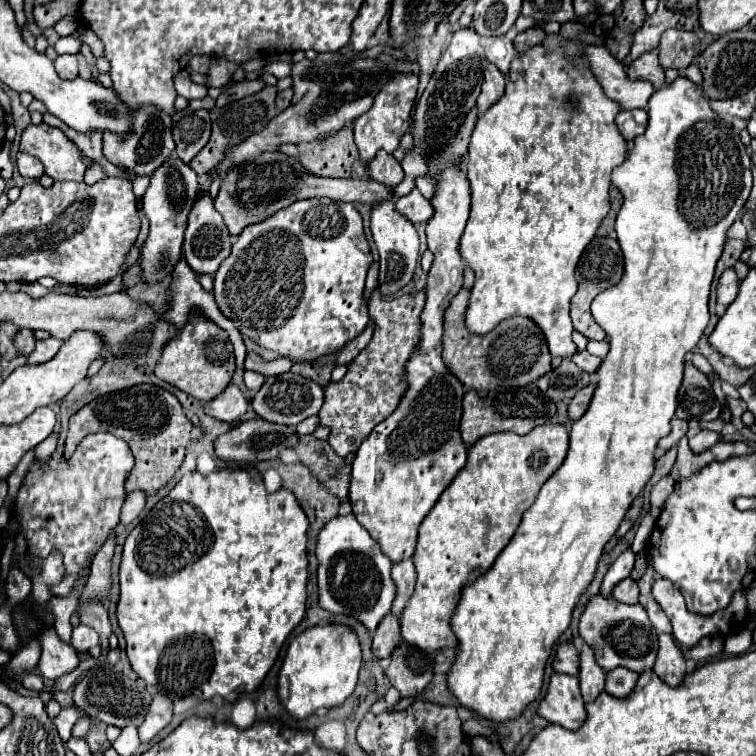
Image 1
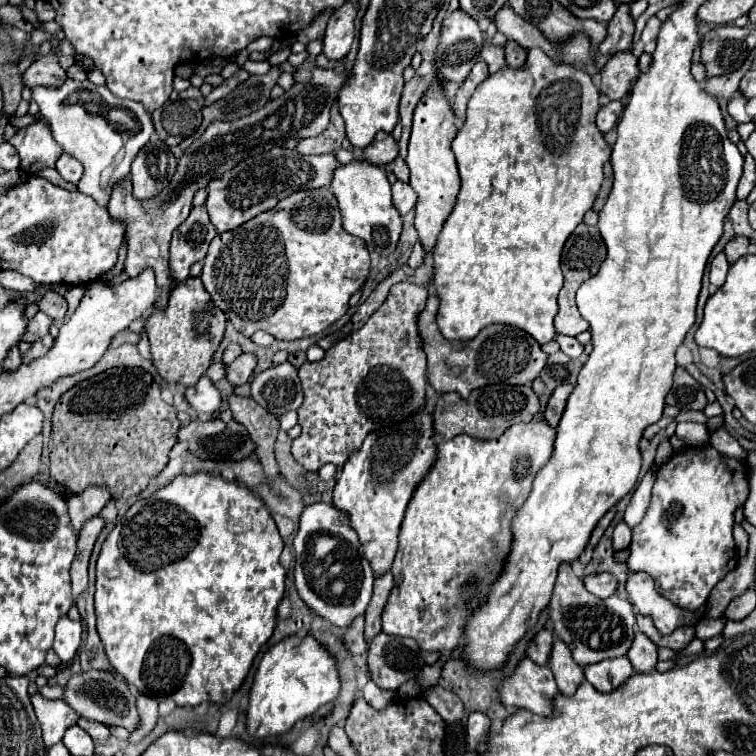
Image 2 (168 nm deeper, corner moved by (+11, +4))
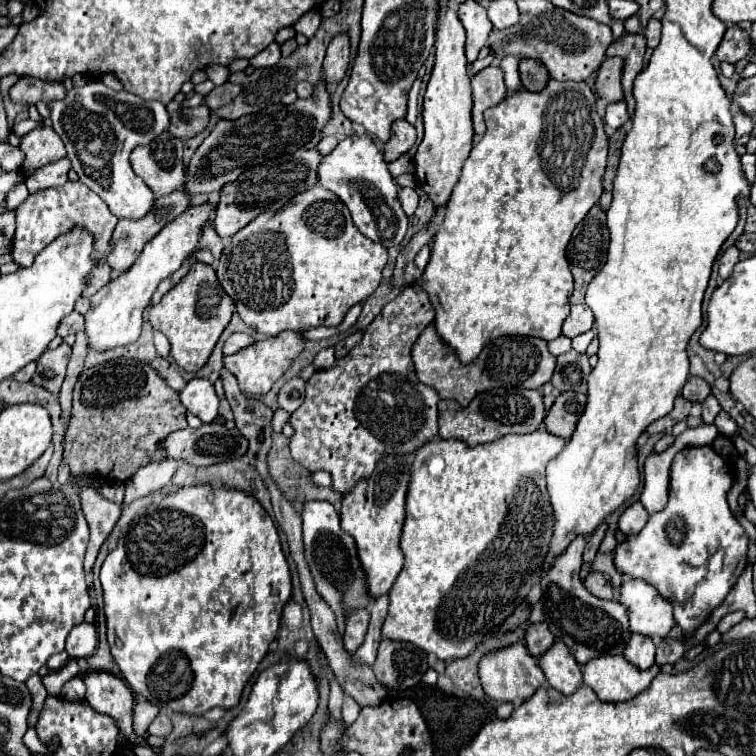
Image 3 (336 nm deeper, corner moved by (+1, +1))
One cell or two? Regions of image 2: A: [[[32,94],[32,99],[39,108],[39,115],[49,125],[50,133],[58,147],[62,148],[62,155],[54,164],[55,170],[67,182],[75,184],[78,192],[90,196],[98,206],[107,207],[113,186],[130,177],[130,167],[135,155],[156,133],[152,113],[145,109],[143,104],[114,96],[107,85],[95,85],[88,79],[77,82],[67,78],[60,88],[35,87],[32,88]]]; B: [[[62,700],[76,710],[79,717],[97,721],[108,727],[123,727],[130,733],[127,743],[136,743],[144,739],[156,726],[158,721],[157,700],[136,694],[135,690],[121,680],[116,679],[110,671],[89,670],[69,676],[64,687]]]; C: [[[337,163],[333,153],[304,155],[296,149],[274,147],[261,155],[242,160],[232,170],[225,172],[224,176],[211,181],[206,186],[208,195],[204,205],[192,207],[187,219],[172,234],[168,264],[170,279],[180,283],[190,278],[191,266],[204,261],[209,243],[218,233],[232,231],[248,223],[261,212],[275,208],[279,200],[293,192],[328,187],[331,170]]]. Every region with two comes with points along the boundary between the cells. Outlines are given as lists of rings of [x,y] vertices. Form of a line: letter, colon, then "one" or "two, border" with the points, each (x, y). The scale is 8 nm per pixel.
A: two, border (62, 153), (65, 152), (71, 155), (81, 165), (81, 174), (76, 181), (76, 185)
B: two, border (137, 694), (135, 697), (135, 708), (139, 716), (139, 725), (129, 732)
C: two, border (204, 204), (208, 213), (208, 220), (218, 232)

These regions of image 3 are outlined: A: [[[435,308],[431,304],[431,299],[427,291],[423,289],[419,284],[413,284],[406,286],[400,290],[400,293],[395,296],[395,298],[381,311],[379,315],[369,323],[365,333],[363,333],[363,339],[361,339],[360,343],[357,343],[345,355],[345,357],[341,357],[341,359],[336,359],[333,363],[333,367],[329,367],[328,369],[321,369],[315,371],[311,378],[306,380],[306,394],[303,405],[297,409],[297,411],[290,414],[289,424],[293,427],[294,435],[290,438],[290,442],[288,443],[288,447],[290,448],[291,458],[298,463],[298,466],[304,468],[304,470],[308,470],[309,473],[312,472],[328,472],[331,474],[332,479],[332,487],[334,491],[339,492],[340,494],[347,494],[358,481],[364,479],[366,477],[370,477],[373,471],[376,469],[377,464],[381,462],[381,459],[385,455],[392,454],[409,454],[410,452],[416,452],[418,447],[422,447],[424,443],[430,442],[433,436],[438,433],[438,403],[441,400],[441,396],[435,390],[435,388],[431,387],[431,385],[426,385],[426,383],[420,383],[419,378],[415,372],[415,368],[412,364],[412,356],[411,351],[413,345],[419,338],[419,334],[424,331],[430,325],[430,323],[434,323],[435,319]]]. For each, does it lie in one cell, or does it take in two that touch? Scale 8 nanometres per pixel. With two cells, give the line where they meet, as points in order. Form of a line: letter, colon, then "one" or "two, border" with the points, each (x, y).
A: one

